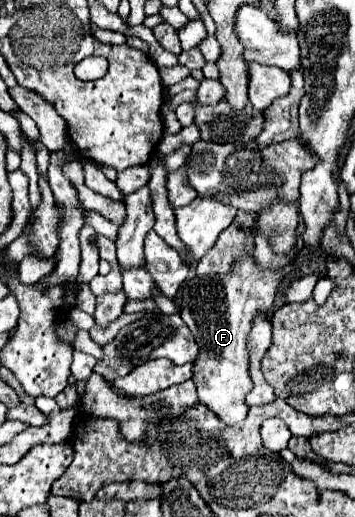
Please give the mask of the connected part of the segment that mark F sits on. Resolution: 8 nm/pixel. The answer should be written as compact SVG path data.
M241 255L231 275L195 277L187 281L181 291L181 319L187 323L199 345L199 357L193 369L199 401L227 425L243 421L249 411L245 395L253 389L247 361L247 335L251 331L251 321L257 313L271 315L277 287L293 267L295 265L291 263L281 273L275 273L271 269L259 269L253 255Z

